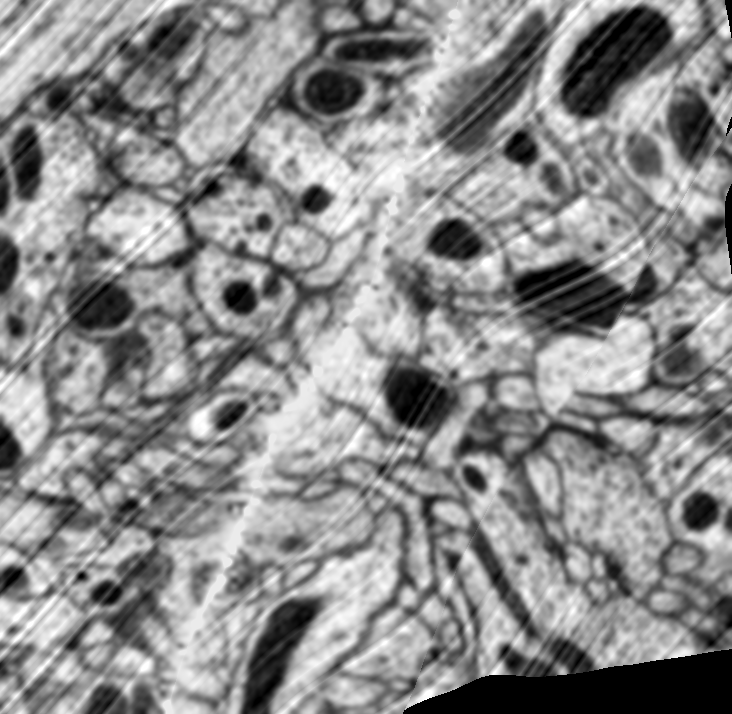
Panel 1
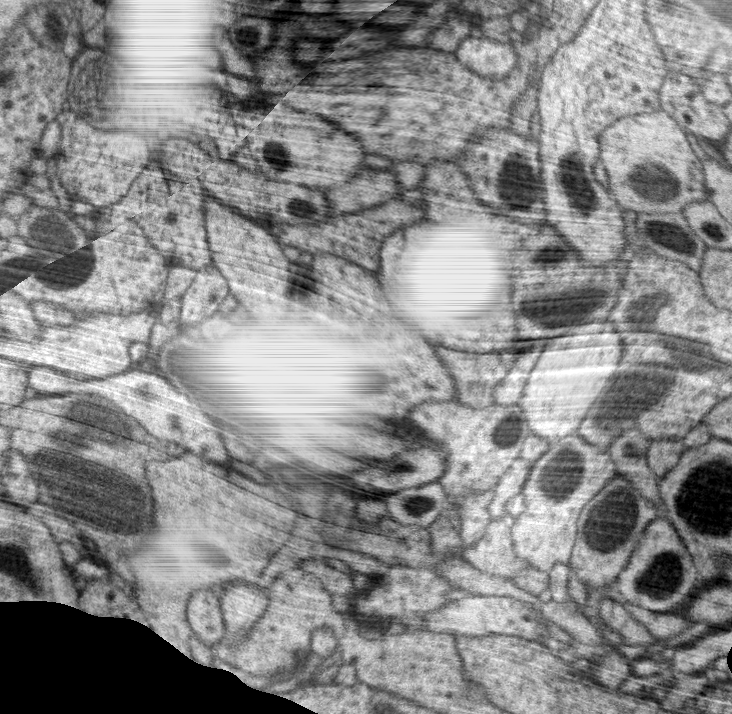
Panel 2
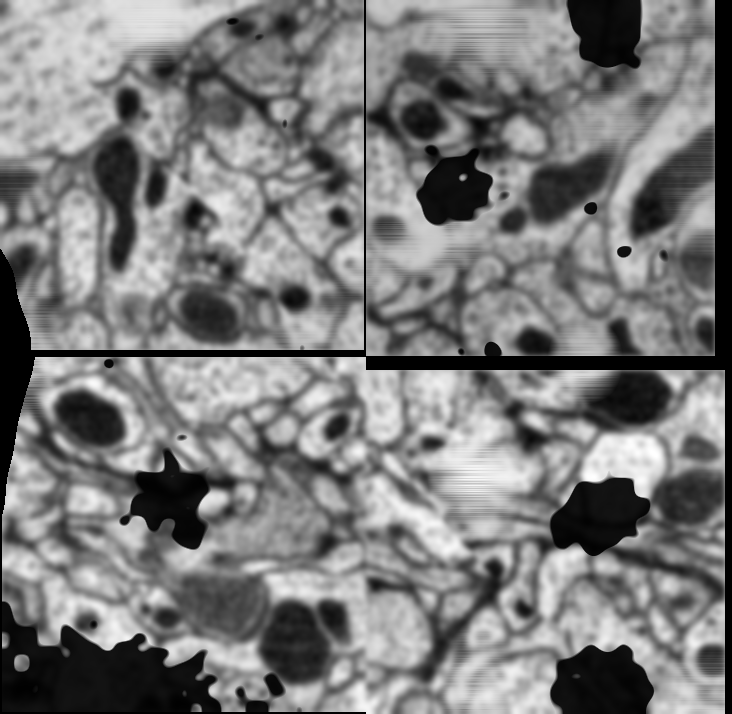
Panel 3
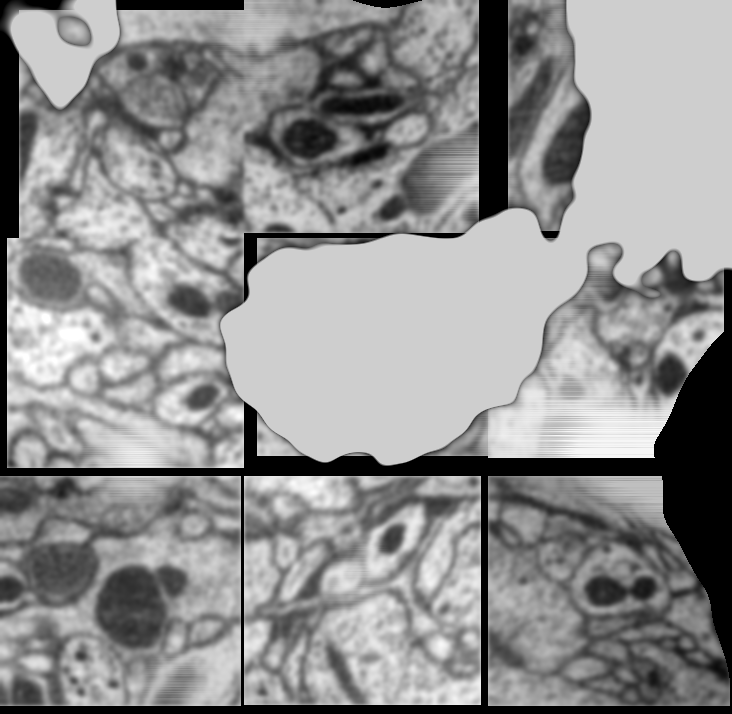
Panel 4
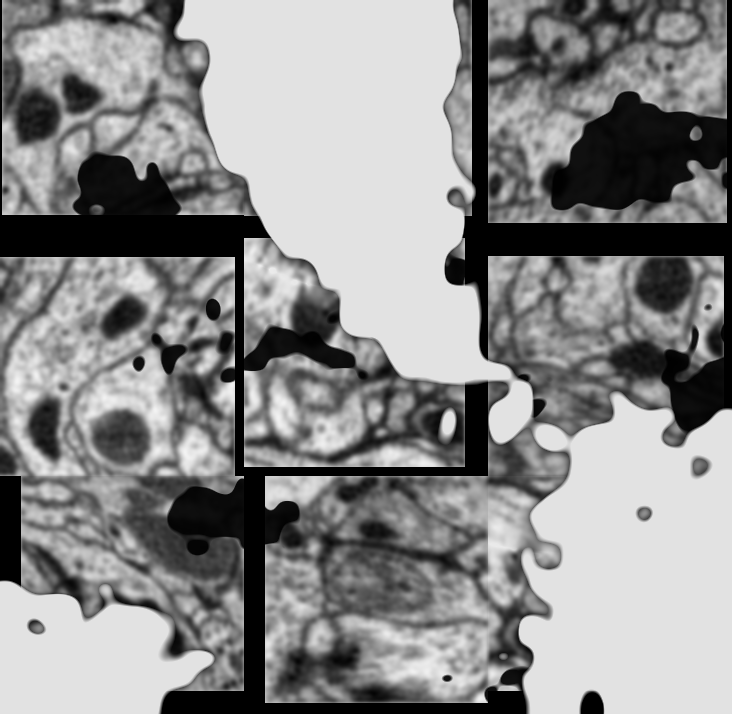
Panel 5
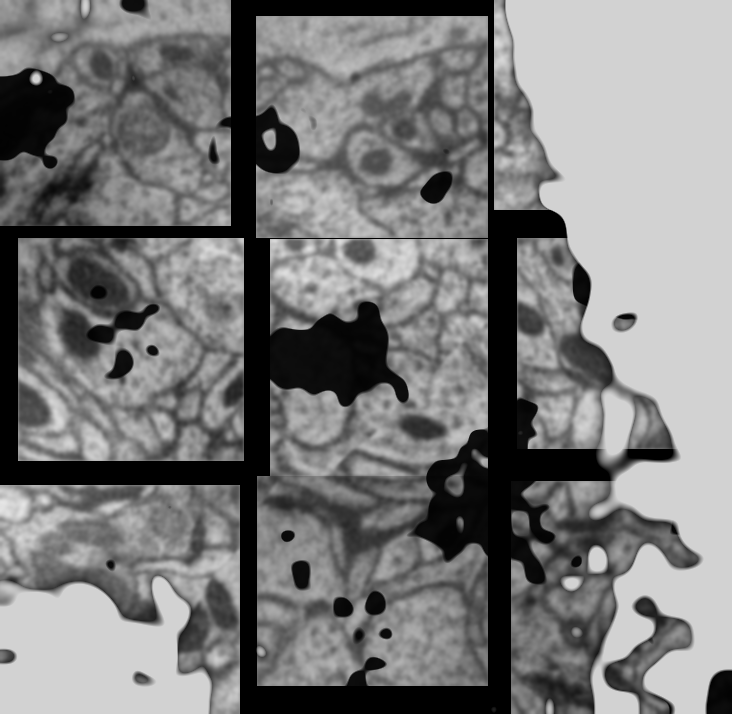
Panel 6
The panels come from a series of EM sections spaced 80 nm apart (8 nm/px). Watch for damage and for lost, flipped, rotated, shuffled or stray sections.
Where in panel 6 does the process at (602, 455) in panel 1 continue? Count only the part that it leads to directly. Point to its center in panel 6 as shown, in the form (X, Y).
(522, 632)

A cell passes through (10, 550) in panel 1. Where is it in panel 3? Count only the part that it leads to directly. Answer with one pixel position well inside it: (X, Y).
(92, 577)

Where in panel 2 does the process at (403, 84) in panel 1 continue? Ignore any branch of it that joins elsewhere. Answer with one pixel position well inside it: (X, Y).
(488, 56)

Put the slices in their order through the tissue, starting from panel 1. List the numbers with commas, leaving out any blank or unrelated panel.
1, 4, 3, 6, 5, 2

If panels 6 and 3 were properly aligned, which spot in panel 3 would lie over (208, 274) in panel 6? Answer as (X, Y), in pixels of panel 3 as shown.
(276, 264)

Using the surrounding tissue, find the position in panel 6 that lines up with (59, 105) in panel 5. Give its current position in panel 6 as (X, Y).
(206, 624)

